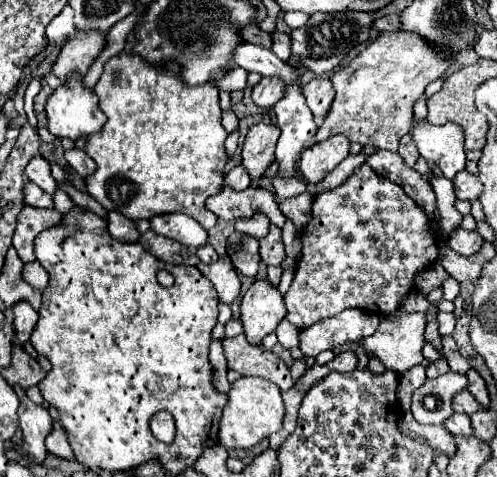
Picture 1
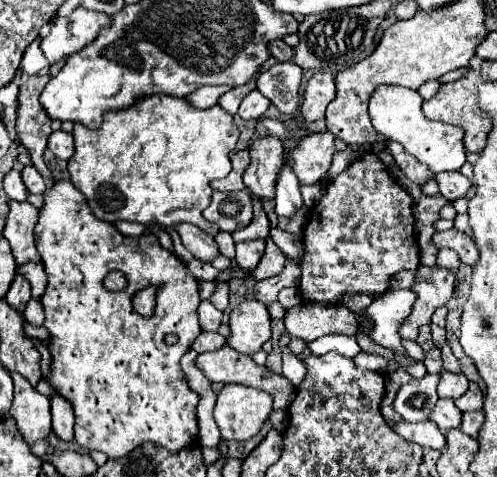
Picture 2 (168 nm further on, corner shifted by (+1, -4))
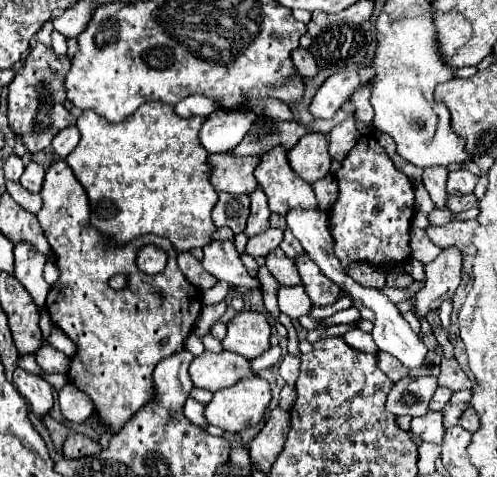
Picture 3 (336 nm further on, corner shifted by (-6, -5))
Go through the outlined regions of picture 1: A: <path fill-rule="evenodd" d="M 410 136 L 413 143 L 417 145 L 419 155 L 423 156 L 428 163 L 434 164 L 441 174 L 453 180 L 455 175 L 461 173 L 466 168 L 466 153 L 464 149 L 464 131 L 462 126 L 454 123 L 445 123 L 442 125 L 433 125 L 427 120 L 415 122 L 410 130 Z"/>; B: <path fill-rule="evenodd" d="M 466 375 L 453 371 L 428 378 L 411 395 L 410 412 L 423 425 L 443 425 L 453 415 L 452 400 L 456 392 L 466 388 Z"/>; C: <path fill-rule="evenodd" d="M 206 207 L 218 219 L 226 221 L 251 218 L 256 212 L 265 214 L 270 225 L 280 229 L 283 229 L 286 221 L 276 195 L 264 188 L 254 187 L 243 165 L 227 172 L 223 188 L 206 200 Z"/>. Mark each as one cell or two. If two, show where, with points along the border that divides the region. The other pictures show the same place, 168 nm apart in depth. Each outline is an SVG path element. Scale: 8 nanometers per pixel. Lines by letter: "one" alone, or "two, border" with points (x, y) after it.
A: one
B: one
C: two, border (224, 185), (238, 190), (243, 190), (250, 185), (252, 186)

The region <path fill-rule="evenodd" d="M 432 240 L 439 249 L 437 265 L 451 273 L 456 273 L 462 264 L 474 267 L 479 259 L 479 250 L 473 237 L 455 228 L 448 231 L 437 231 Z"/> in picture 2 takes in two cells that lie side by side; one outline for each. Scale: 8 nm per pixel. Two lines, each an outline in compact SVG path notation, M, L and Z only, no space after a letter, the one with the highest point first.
M455 228L448 231L437 231L432 240L438 249L453 250L459 256L462 264L474 267L479 259L479 250L473 237L467 236L466 233Z
M439 249L437 255L437 265L443 267L447 271L451 271L451 273L456 273L460 269L462 265L462 261L460 261L459 256L450 249Z

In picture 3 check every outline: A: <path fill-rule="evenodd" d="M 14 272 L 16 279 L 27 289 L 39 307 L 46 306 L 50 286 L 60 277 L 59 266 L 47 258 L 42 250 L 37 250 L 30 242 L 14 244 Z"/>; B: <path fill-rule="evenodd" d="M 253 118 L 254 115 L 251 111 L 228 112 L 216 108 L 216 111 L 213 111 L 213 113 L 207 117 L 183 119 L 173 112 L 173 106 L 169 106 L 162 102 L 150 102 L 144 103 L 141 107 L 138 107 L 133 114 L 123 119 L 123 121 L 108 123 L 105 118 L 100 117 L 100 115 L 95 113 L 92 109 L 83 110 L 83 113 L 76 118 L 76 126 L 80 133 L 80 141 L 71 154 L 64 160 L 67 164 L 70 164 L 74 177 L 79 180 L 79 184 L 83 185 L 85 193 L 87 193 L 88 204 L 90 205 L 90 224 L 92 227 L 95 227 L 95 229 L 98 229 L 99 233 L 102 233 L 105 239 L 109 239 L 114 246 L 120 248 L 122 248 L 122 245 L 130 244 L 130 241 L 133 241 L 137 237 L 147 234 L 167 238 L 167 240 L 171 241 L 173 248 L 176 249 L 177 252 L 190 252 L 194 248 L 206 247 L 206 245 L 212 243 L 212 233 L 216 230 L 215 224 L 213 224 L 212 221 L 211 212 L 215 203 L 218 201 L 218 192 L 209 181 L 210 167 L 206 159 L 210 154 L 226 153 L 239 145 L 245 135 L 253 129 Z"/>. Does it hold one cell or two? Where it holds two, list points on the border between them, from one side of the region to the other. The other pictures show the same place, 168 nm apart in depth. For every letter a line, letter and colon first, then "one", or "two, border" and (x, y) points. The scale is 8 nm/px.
A: two, border (50, 260), (43, 266), (43, 278), (49, 286)
B: two, border (204, 118), (199, 126), (198, 142), (209, 154)

